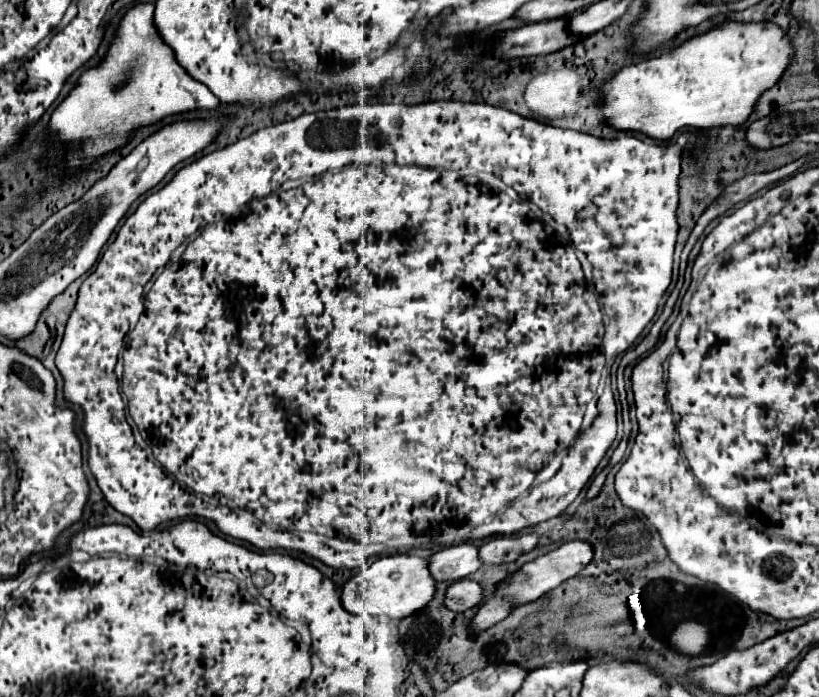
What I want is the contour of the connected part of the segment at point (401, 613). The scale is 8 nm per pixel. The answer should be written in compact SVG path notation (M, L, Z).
M385 556L373 562L367 570L353 576L341 590L341 604L349 612L373 614L373 616L389 616L389 618L405 618L419 608L427 606L435 594L435 580L427 570L427 560L417 556Z

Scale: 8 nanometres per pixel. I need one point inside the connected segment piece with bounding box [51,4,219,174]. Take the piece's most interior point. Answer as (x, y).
(140, 82)

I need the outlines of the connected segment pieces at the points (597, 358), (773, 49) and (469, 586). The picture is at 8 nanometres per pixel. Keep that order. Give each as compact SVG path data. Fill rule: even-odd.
M437 100L437 101L429 101L429 102L421 102L421 104L415 104L415 106L405 106L405 104L383 104L383 102L355 102L355 104L349 104L349 106L341 106L341 108L335 108L335 110L325 110L325 112L313 112L313 114L301 114L301 116L297 116L297 118L293 118L293 120L289 120L289 122L281 122L281 124L275 124L275 126L269 126L269 128L263 128L263 130L257 130L257 132L255 132L255 134L251 134L251 136L247 136L247 138L243 138L243 140L237 140L237 142L235 142L235 144L231 144L231 146L225 146L225 148L221 148L221 150L215 150L215 152L211 152L211 154L207 154L207 156L201 156L201 158L199 158L199 160L195 160L195 162L191 162L191 164L189 164L189 166L183 166L183 168L181 168L181 170L179 170L179 172L177 172L177 174L175 174L175 176L173 176L173 180L171 180L171 182L169 182L169 184L165 184L165 186L163 186L163 188L161 188L161 190L159 190L159 192L153 192L153 194L149 194L149 196L147 196L147 198L145 198L145 200L143 200L143 202L141 202L141 204L139 204L139 208L137 208L137 210L135 210L135 212L133 212L133 214L131 214L131 216L129 216L129 218L127 218L127 220L125 220L125 224L123 224L123 226L121 226L121 230L119 230L119 234L117 234L117 238L115 238L115 242L111 242L111 244L109 244L109 248L107 248L107 250L105 250L105 254L103 254L103 258L101 258L101 260L99 260L99 264L97 264L97 268L95 268L95 270L93 270L93 272L91 272L91 274L89 274L89 276L87 276L87 278L85 278L85 280L83 280L83 284L81 284L81 288L79 288L79 296L77 296L77 304L75 304L75 308L73 308L73 312L71 312L71 316L69 316L69 320L67 320L67 328L65 328L65 338L63 338L63 342L61 342L61 348L59 348L59 352L57 352L57 358L55 358L55 364L57 364L57 368L59 368L59 370L61 370L61 374L63 374L63 380L65 380L65 398L67 398L67 400L69 400L69 402L73 402L73 404L79 404L79 406L83 406L83 410L85 410L85 424L83 424L83 432L85 432L85 434L87 434L87 440L89 440L89 468L91 468L91 472L93 472L93 476L95 476L95 480L97 480L97 484L99 484L99 488L101 488L101 492L103 492L103 494L105 494L105 500L107 500L107 502L109 502L109 504L111 504L111 506L113 506L113 508L115 508L115 510L119 510L119 512L121 512L121 514L125 514L125 516L129 516L129 518L131 518L131 520L133 520L133 522L135 522L135 524L137 524L137 526L139 526L139 528L141 528L141 530L143 530L143 532L151 532L151 530L155 530L155 528L157 528L157 526L161 526L161 524L165 524L165 522L171 522L171 520L179 520L179 518L187 518L187 516L201 516L201 518L207 518L207 520L213 520L213 522L215 522L215 524L217 524L217 526L219 526L219 530L221 530L221 532L223 532L223 534L225 534L225 536L231 536L231 538L237 538L237 540L245 540L245 542L249 542L249 544L253 544L253 546L255 546L255 548L259 548L259 550L277 550L277 548L281 548L281 550L297 550L297 552L305 552L305 554L309 554L309 556L313 556L313 558L317 558L317 560L321 560L321 562L323 562L323 564L327 564L327 566L329 566L329 568L355 568L355 566L357 566L357 564L367 564L367 560L369 560L369 558L371 558L371 556L377 556L377 554L385 554L385 552L397 552L397 550L399 550L399 548L403 548L403 544L407 544L407 542L409 542L409 540L411 540L411 542L415 542L415 540L417 540L417 542L419 542L419 540L425 540L425 524L427 524L427 526L431 526L431 538L433 538L433 542L429 542L429 544L435 544L435 546L447 546L447 544L459 544L459 542L465 542L465 540L471 540L471 538L473 538L473 530L475 530L475 528L479 528L479 526L483 526L483 536L481 536L481 538L479 538L479 540L485 540L485 538L489 538L489 536L495 536L495 534L501 534L501 536L513 536L513 534L517 534L517 532L521 532L521 530L525 530L525 528L531 528L531 526L535 526L535 524L539 524L539 522L545 522L545 520L551 520L551 518L555 518L555 516L559 516L559 514L561 514L561 512L563 512L563 510L565 510L565 508L567 508L567 506L569 506L569 504L571 504L571 502L573 502L573 500L575 500L575 498L577 498L577 496L579 496L579 493L580 493L580 492L581 492L581 488L583 488L583 486L585 486L585 482L587 482L587 480L589 480L589 478L591 478L591 474L593 474L593 472L595 472L595 468L597 468L597 464L599 464L599 462L601 462L601 458L603 458L603 456L605 456L605 452L607 452L607 450L609 450L609 448L611 448L611 444L613 444L613 440L615 440L615 437L616 437L616 434L617 434L617 407L616 407L616 402L615 402L615 400L614 400L614 395L613 395L613 392L612 392L612 389L611 389L611 386L610 386L610 384L608 384L608 385L607 385L607 386L606 386L606 387L605 387L605 389L604 389L604 392L603 392L603 394L602 394L602 395L601 395L601 396L600 396L600 398L599 398L599 399L598 399L598 400L597 400L597 404L596 404L596 406L597 406L597 410L598 410L598 412L597 412L597 416L595 416L595 418L593 418L593 422L591 422L591 424L589 424L589 426L587 426L587 428L583 428L583 430L581 430L581 422L583 422L583 414L585 414L585 408L587 408L587 404L589 404L589 402L591 402L591 400L593 400L593 398L595 398L595 392L597 392L597 386L599 386L599 378L601 378L601 370L603 370L603 366L605 366L605 359L606 359L606 362L607 362L607 364L610 364L610 365L611 365L611 364L612 364L612 363L613 363L613 361L614 361L614 359L615 359L615 358L616 358L616 356L618 356L618 355L619 355L619 354L623 354L623 352L627 352L627 350L629 350L629 348L631 348L631 346L633 346L633 342L635 342L635 340L637 340L637 338L639 338L639 336L640 336L640 334L641 334L641 333L642 333L642 331L643 331L643 330L644 330L644 329L645 329L645 327L646 327L646 326L647 326L647 325L648 325L648 323L649 323L649 322L650 322L650 321L651 321L651 320L652 320L652 318L653 318L653 317L654 317L654 315L655 315L655 313L656 313L656 310L657 310L657 304L659 304L659 300L661 300L661 296L663 296L663 294L665 294L665 290L667 290L667 286L669 286L669 284L671 284L671 268L673 268L673 248L675 248L675 240L677 240L677 230L679 230L679 224L677 224L677 206L679 206L679 174L681 174L681 158L683 158L683 150L685 150L685 146L687 146L687 142L689 142L689 138L691 138L691 134L689 134L689 132L685 132L685 134L681 134L681 136L679 136L679 138L677 138L677 140L675 140L675 142L671 142L671 144L663 144L663 146L661 146L661 144L647 144L647 142L643 142L643 140L637 140L637 138L633 138L633 136L625 136L625 138L613 138L613 140L607 140L607 138L597 138L597 136L591 136L591 134L585 134L585 132L575 132L575 130L563 130L563 128L557 128L557 126L551 126L551 124L543 124L543 122L537 122L537 120L533 120L533 118L523 118L523 116L519 116L519 114L515 114L515 112L509 112L509 110L505 110L505 108L497 108L497 106L489 106L489 104L477 104L477 102L462 102L462 101L457 101L457 100ZM373 142L381 142L381 146L379 146L379 152L375 152L375 144L373 144ZM479 172L485 172L485 174L493 174L493 176L495 176L495 178L497 178L497 180L501 180L501 184L503 184L503 186L499 186L499 184L493 184L493 182L483 182L483 180L481 180L481 176L479 176ZM563 226L567 226L567 230L569 230L569 234L571 234L571 236L569 236L569 234L563 234ZM187 238L191 238L191 242L189 242L189 244L187 244L187 248L185 248L185 252L183 252L183 256L181 256L181 258L179 258L179 260L177 260L177 262L169 262L169 258L171 258L171 254L173 254L173 250L175 250L175 248L177 248L177 246L181 246L181 244L183 244L183 242L185 242L185 240L187 240ZM569 238L571 238L571 240L573 240L573 244L575 244L575 248L577 248L577 250L581 250L581 252L585 252L585 256L587 256L587 260L591 260L591 264L593 264L593 284L595 284L595 290L597 290L597 296L599 296L599 302L597 302L597 296L595 296L595 292L593 292L593 288L591 288L591 286L589 286L589 284L587 284L587 280L585 280L585 276L583 276L583 270L581 270L581 262L579 262L579 260L577 260L577 256L575 256L575 252L573 252L573 246L571 246L571 240L569 240ZM157 268L160 268L160 269L158 269L158 270L161 270L161 274L159 274L159 278L157 278L157 280L155 280L155 282L153 282L153 286L151 286L151 290L149 290L149 292L147 292L147 294L145 294L145 312L143 312L143 316L141 316L141 318L139 318L139 324L137 324L137 322L130 322L130 330L133 330L133 329L134 329L134 327L135 327L135 330L133 330L133 332L129 332L129 334L127 334L127 330L129 330L129 316L131 316L131 312L135 312L135 308L137 308L137 304L139 304L139 302L143 302L143 286L145 286L145 284L147 284L147 282L149 282L149 280L151 280L151 278L153 278L153 274L155 274L155 272L157 272ZM599 304L601 304L601 306L603 306L603 310L605 310L605 318L607 318L607 323L606 323L606 326L605 326L605 334L604 334L604 337L603 337L603 336L601 336L601 334L603 334L603 320L601 320L601 306L599 306ZM125 334L127 334L127 348L125 348L125 352L123 352L123 353L122 353L122 352L120 352L120 353L119 353L119 350L121 350L121 348L123 348L123 338L125 338ZM122 376L123 376L123 380L121 380L121 388L123 388L123 392L125 392L125 396L127 396L127 398L129 398L129 414L131 414L131 416L130 416L130 415L127 415L127 416L126 416L126 420L125 420L125 404L123 404L123 400L121 400L121 392L119 392L119 382L117 382L117 377L118 377L118 378L122 378ZM561 450L563 450L563 454L567 454L567 455L566 455L566 456L565 456L565 457L564 457L564 458L563 458L563 461L562 461L562 466L559 466L559 468L560 468L560 469L559 469L559 471L558 471L558 472L557 472L557 473L556 473L556 474L555 474L555 475L554 475L554 476L553 476L553 477L552 477L552 478L551 478L551 479L550 479L550 480L547 480L547 482L543 482L543 484L539 484L539 486L533 486L533 482L535 482L535 478L537 478L537 474L539 474L539 472L541 472L541 470L543 470L543 468L545 468L545 466L547 466L547 464L549 464L549 462L551 462L551 460L553 460L553 458L555 458L555 454L557 454L557 452L561 452ZM277 490L279 490L279 494L281 494L281 492L285 492L285 494L289 494L289 496L287 496L287 498L289 498L289 500L285 500L285 502L283 502L283 504L285 504L285 506L281 506L281 502L279 502L279 504L277 504L277 496L279 496L279 494L277 494ZM199 494L202 494L202 495L207 495L207 496L214 496L214 495L215 495L215 496L217 496L217 498L219 498L219 502L205 502L205 500L203 500L203 498L199 498ZM343 542L353 542L353 544L357 544L357 550L349 550L349 546L343 546Z
M725 22L703 36L685 40L667 54L619 70L607 84L603 84L603 120L617 130L641 130L655 140L667 140L685 126L707 130L713 126L743 124L753 112L757 98L781 78L791 56L793 44L779 26L769 22Z
M459 580L447 588L443 606L447 606L453 612L465 612L473 608L475 604L479 604L481 596L483 596L483 588L477 582Z

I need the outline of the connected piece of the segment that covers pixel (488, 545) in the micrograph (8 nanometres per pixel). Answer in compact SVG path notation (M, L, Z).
M523 534L521 538L497 538L485 542L479 548L479 558L483 564L505 564L513 562L523 552L529 552L537 546L535 534Z

